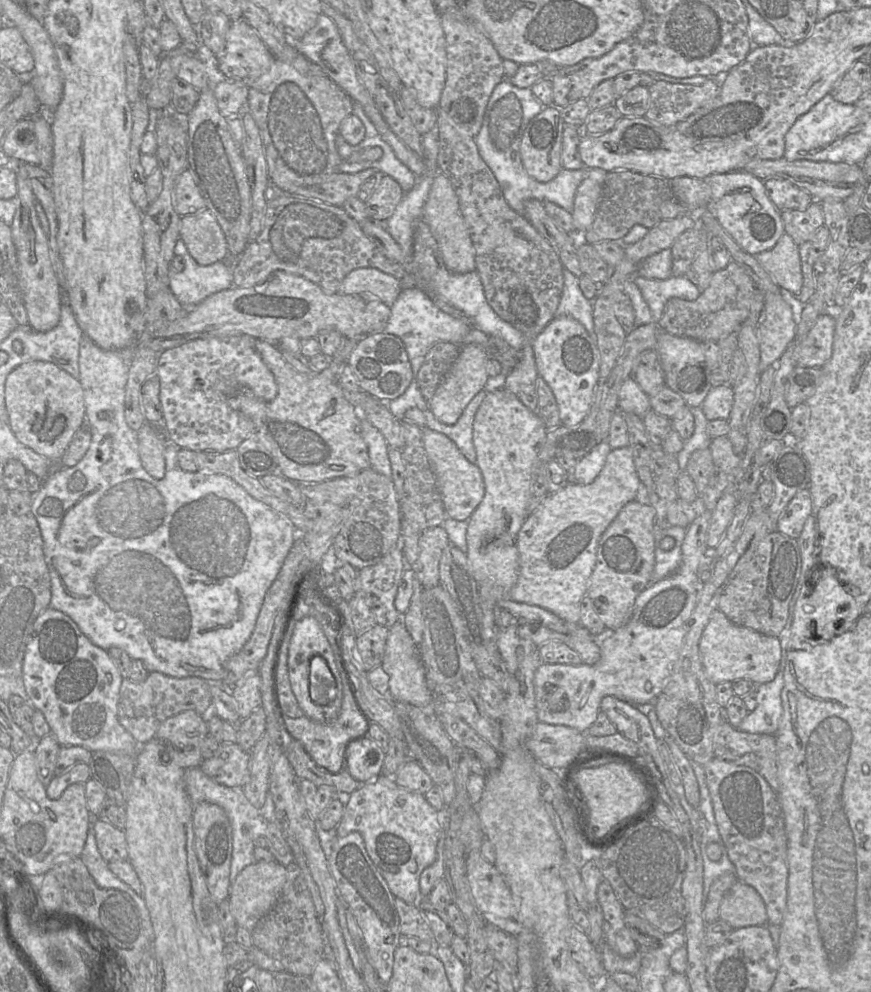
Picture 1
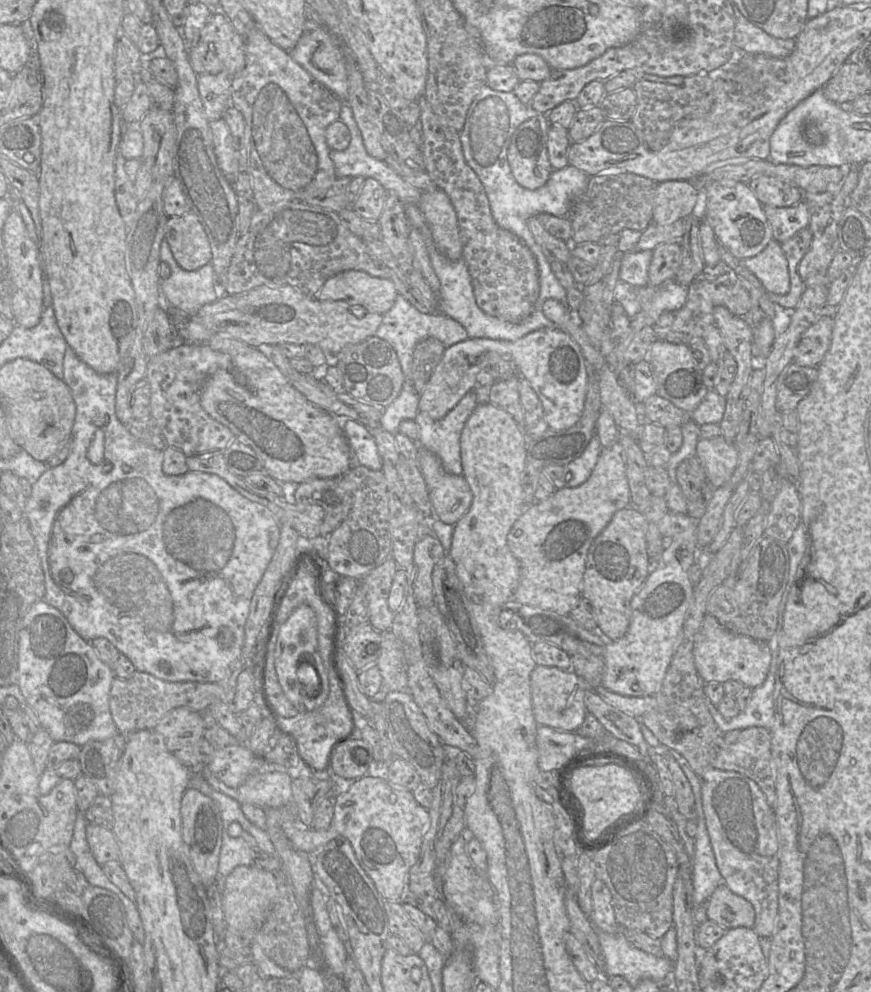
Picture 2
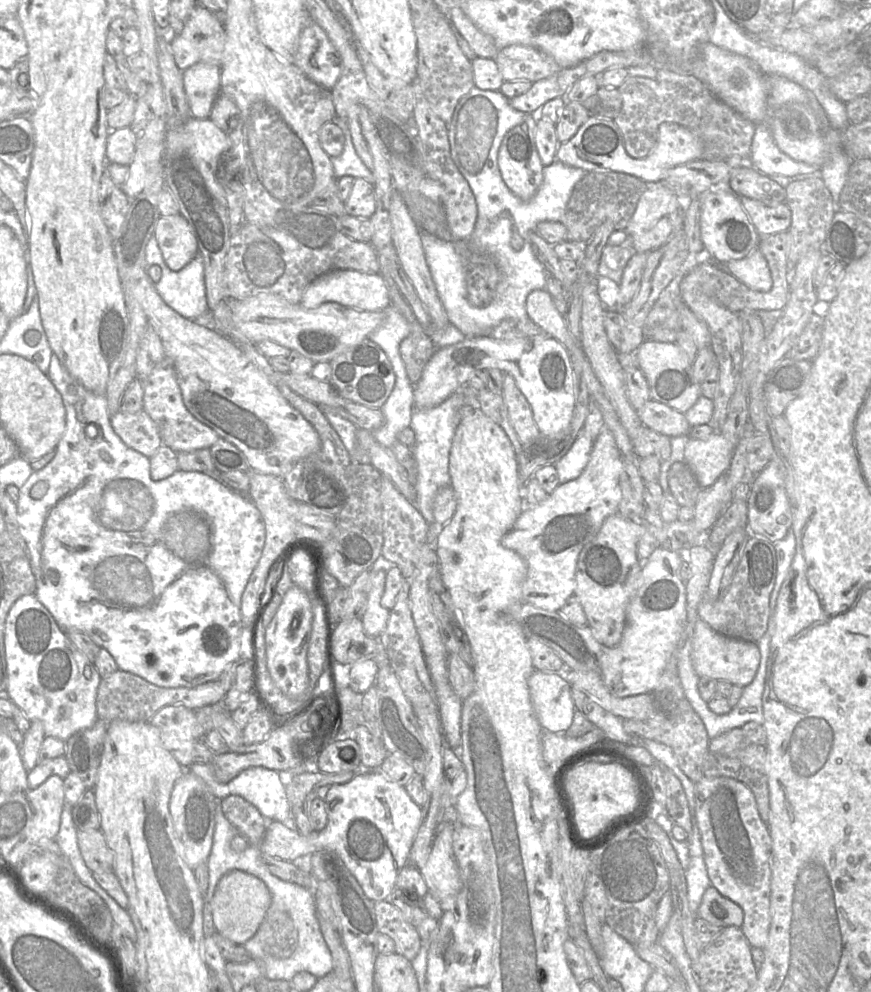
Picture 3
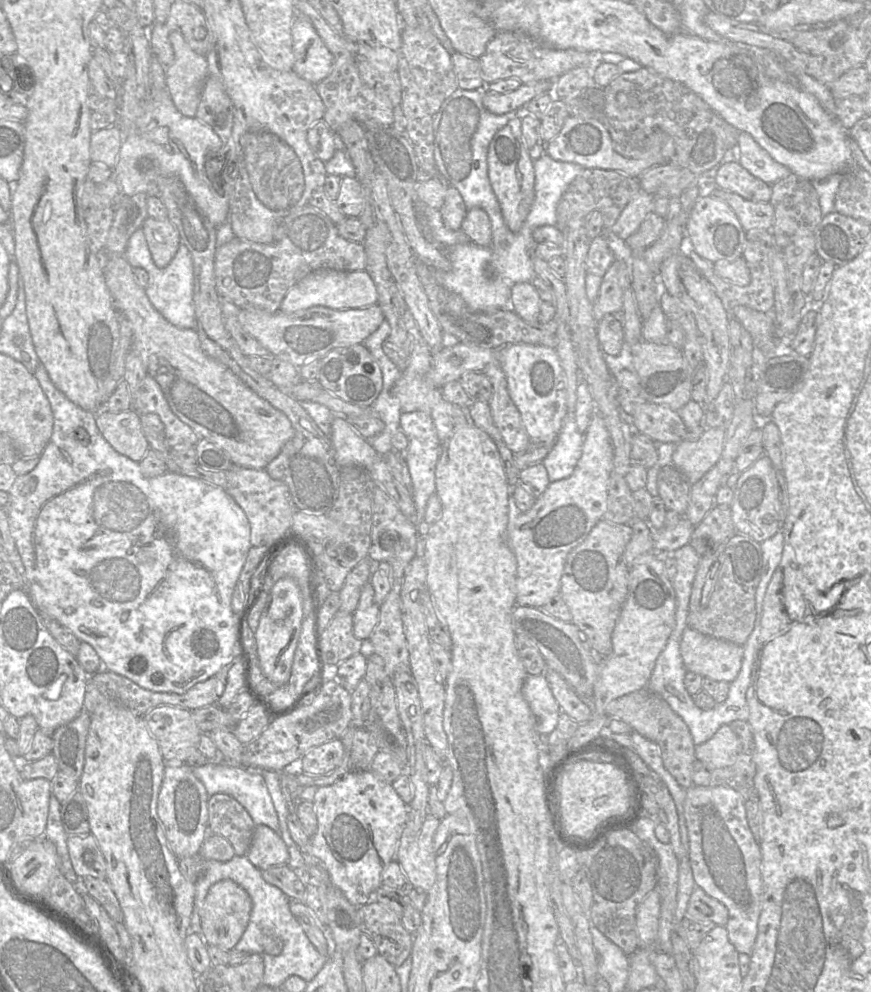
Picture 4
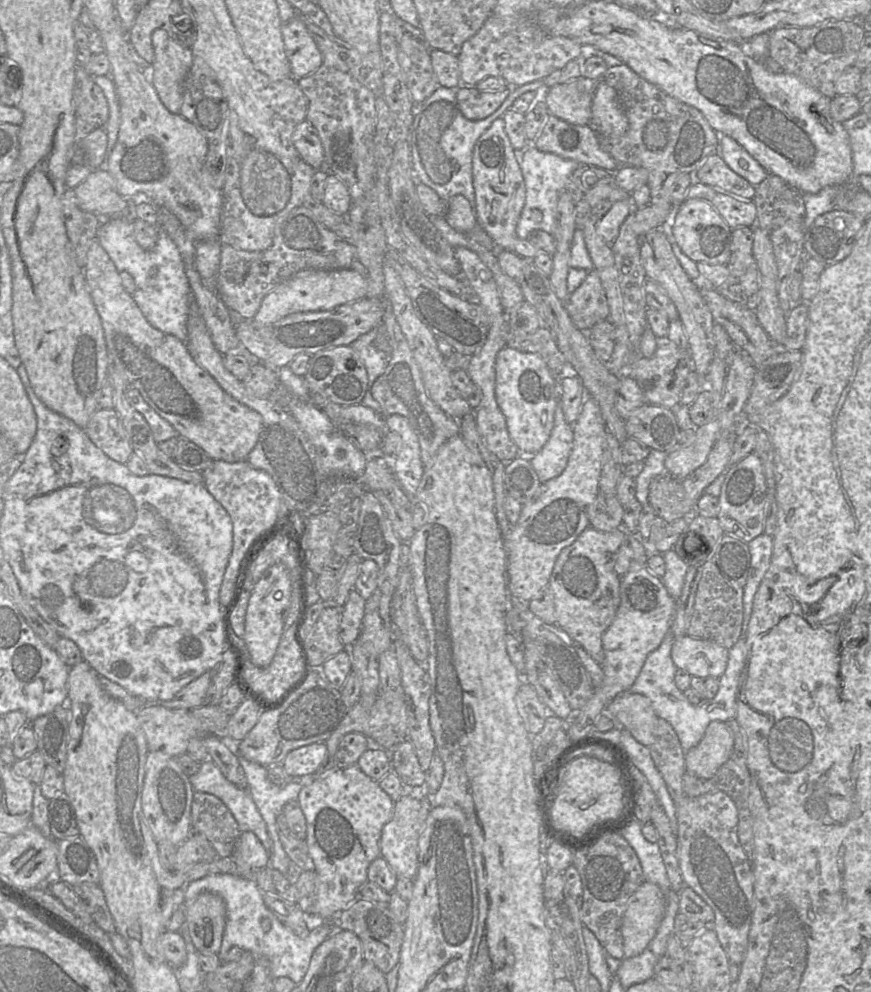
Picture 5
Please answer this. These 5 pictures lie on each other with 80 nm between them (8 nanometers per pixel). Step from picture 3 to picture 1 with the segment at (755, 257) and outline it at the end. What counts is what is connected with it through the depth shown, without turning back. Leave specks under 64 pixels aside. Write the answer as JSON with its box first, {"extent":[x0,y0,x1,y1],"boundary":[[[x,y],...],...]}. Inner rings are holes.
{"extent":[755,234,803,293],"boundary":[[[784,234],[774,247],[755,256],[779,288],[799,293],[803,286],[799,244],[791,236]]]}

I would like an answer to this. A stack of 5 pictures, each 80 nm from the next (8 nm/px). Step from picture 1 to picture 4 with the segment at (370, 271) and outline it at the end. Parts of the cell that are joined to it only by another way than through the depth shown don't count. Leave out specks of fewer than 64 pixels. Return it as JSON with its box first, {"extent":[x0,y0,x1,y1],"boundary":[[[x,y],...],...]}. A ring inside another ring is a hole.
{"extent":[278,270,378,313],"boundary":[[[319,270],[310,273],[291,287],[278,311],[290,313],[320,305],[334,309],[361,309],[375,304],[378,304],[377,289],[366,271]]]}

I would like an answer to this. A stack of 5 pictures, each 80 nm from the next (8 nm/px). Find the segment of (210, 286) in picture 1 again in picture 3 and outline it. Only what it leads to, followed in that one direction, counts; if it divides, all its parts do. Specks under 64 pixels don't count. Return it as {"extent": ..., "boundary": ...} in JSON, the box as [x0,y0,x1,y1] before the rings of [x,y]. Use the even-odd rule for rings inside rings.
{"extent":[146,238,208,320],"boundary":[[[152,238],[146,247],[146,261],[148,266],[157,265],[162,269],[161,278],[155,283],[155,288],[157,293],[170,308],[182,317],[192,320],[199,319],[208,311],[204,282],[204,264],[199,255],[181,270],[173,271],[166,266],[157,241]]]}

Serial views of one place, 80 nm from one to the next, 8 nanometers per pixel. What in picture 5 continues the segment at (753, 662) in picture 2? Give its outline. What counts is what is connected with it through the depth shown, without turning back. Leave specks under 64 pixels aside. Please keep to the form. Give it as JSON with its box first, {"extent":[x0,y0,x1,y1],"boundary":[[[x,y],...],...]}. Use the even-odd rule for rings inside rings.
{"extent":[671,635,729,678],"boundary":[[[688,635],[675,638],[671,649],[675,666],[696,677],[720,678],[726,670],[728,657],[729,649]]]}

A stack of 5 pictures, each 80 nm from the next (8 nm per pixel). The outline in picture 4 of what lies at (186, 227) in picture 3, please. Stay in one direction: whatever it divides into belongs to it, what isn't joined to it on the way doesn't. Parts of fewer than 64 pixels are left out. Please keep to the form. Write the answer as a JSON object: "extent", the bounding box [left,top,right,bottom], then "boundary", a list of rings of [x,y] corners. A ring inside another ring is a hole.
{"extent":[141,218,180,267],"boundary":[[[147,218],[141,228],[150,253],[160,267],[168,265],[180,246],[179,234],[168,220]]]}

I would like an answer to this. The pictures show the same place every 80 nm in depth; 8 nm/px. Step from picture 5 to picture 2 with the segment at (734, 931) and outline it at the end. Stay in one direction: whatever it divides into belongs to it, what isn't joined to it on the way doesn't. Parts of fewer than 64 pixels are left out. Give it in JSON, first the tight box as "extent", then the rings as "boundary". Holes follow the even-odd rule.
{"extent":[700,767,779,938],"boundary":[[[711,767],[700,777],[704,818],[710,844],[723,884],[730,891],[748,900],[755,910],[753,930],[762,938],[772,938],[778,915],[779,839],[774,809],[768,804],[764,793],[756,782],[734,771]]]}

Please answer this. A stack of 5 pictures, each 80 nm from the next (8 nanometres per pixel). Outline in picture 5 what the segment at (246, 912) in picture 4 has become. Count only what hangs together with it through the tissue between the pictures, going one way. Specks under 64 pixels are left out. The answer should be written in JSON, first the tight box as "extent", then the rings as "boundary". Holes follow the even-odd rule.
{"extent":[185,893,226,955],"boundary":[[[201,893],[186,907],[185,925],[196,952],[204,955],[217,954],[226,925],[224,899],[215,893]]]}

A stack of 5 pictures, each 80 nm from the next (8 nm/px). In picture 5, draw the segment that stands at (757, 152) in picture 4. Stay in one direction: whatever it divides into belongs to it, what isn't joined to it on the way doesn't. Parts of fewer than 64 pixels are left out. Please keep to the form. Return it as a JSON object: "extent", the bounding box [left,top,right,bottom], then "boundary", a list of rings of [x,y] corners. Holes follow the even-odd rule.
{"extent":[717,135,769,186],"boundary":[[[720,135],[717,153],[735,173],[755,186],[769,176],[759,162],[729,136]]]}

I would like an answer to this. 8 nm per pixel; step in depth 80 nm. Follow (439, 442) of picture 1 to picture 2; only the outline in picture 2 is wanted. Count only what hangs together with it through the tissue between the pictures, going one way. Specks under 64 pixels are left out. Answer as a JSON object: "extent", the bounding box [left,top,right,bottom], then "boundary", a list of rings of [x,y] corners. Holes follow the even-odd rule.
{"extent":[418,449,473,525],"boundary":[[[420,449],[418,461],[426,480],[435,516],[454,525],[468,511],[473,495],[466,479],[447,473],[439,458],[429,450]]]}

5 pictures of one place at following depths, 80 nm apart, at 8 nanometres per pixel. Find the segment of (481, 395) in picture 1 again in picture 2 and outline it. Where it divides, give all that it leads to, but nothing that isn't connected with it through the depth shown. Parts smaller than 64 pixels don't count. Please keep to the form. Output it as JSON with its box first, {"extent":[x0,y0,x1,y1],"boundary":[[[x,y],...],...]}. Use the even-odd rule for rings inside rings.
{"extent":[414,392,478,474],"boundary":[[[468,392],[445,417],[433,419],[427,413],[419,412],[414,419],[420,428],[418,443],[421,449],[434,453],[449,474],[462,473],[460,437],[466,421],[478,405],[477,393]]]}

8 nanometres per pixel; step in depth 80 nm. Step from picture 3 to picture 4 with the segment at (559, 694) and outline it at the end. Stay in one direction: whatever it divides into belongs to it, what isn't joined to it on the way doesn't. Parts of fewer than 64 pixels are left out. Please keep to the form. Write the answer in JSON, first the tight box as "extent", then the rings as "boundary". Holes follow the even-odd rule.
{"extent":[522,674,561,736],"boundary":[[[544,674],[527,675],[522,695],[534,716],[538,735],[547,736],[556,728],[561,709]]]}

